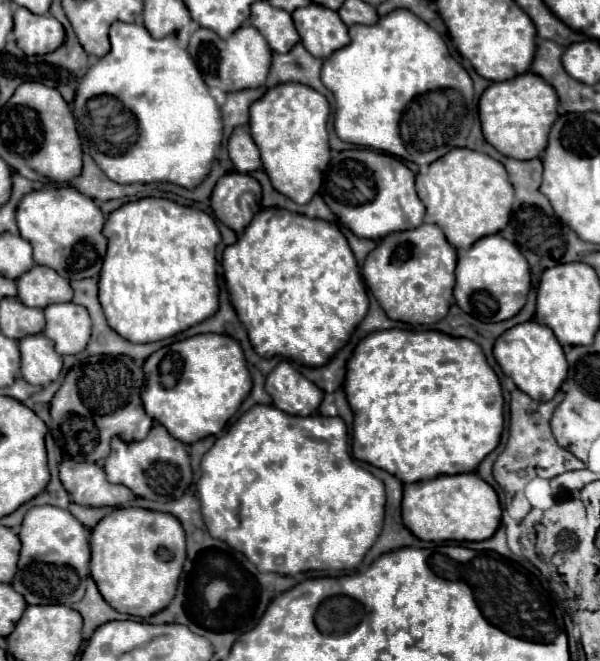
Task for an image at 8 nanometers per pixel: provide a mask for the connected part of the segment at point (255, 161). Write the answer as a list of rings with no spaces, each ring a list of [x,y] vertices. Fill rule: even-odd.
[[[236,127],[228,141],[228,155],[234,167],[242,173],[252,173],[262,167],[258,145],[254,143],[250,131],[246,127]]]

